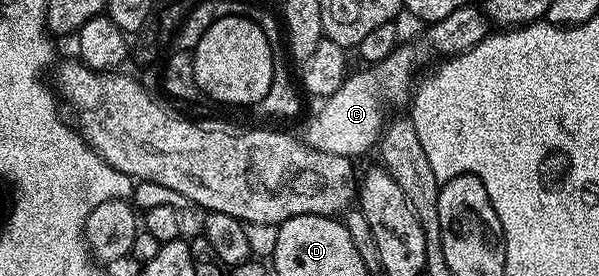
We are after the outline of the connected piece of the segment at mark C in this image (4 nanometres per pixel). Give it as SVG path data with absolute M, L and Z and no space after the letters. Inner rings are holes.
M413 43L398 44L397 49L387 55L387 59L361 67L358 73L350 72L339 91L320 102L321 110L310 119L309 126L305 129L304 144L350 159L357 159L360 153L367 152L372 145L374 148L386 124L385 112L389 105L401 105L404 101L406 104L410 100L418 76L417 64L421 61L415 46Z

